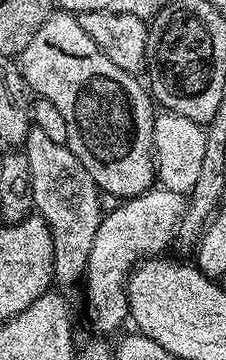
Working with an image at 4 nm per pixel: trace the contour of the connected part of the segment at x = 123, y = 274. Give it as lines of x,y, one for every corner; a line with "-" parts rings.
157,186
143,195
134,195
119,202
115,209
101,218
100,228
94,237
94,249
90,249
90,261
86,272
88,303
92,308
88,315
100,331
112,331
129,318
126,284
133,267
145,257
156,257
168,247
181,226
186,199
173,191

